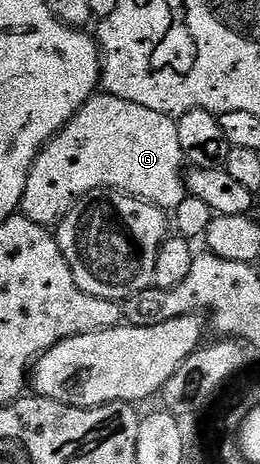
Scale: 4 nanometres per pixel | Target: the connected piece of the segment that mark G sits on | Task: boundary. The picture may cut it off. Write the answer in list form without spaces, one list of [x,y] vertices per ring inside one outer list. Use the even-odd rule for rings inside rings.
[[[101,91],[41,150],[27,175],[27,191],[23,191],[19,213],[20,216],[31,219],[31,223],[53,227],[67,216],[82,197],[96,189],[129,193],[132,197],[149,201],[166,211],[176,211],[179,203],[183,203],[187,196],[186,176],[187,162],[183,147],[179,147],[176,120],[165,113],[151,111],[151,107],[143,107],[134,101],[119,99]]]

